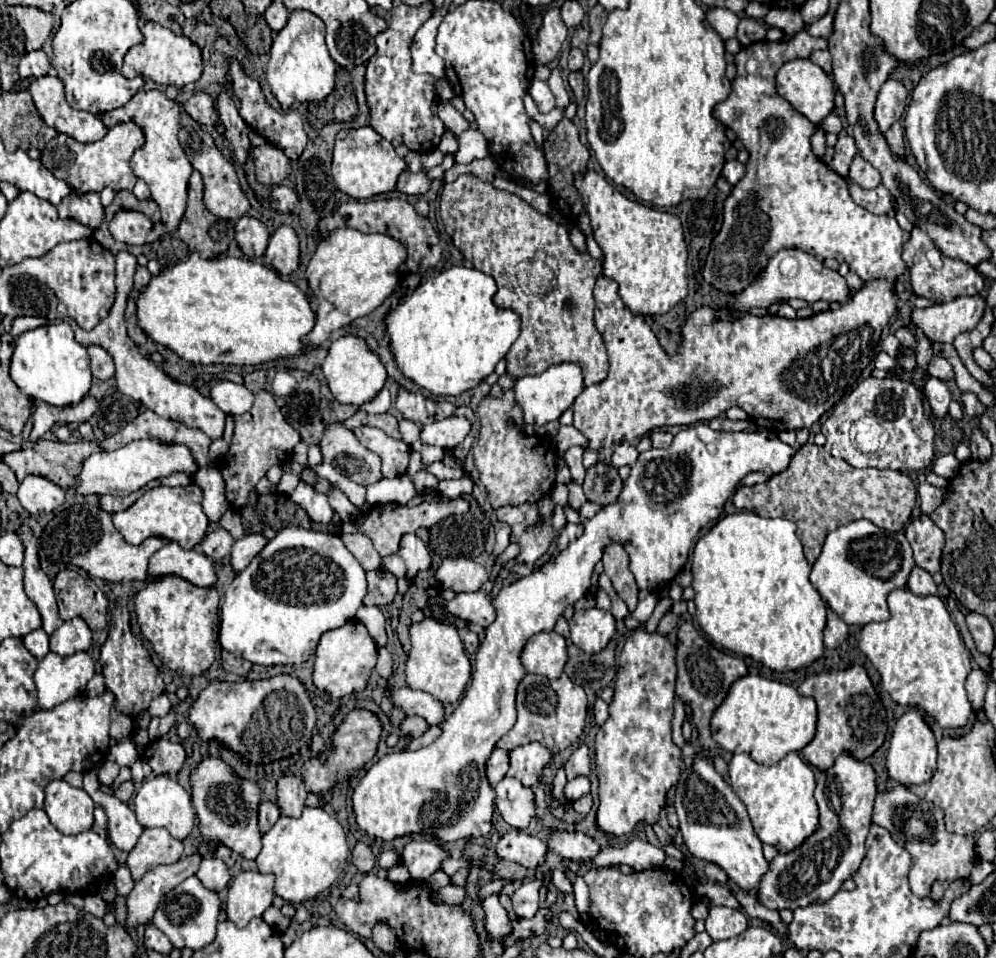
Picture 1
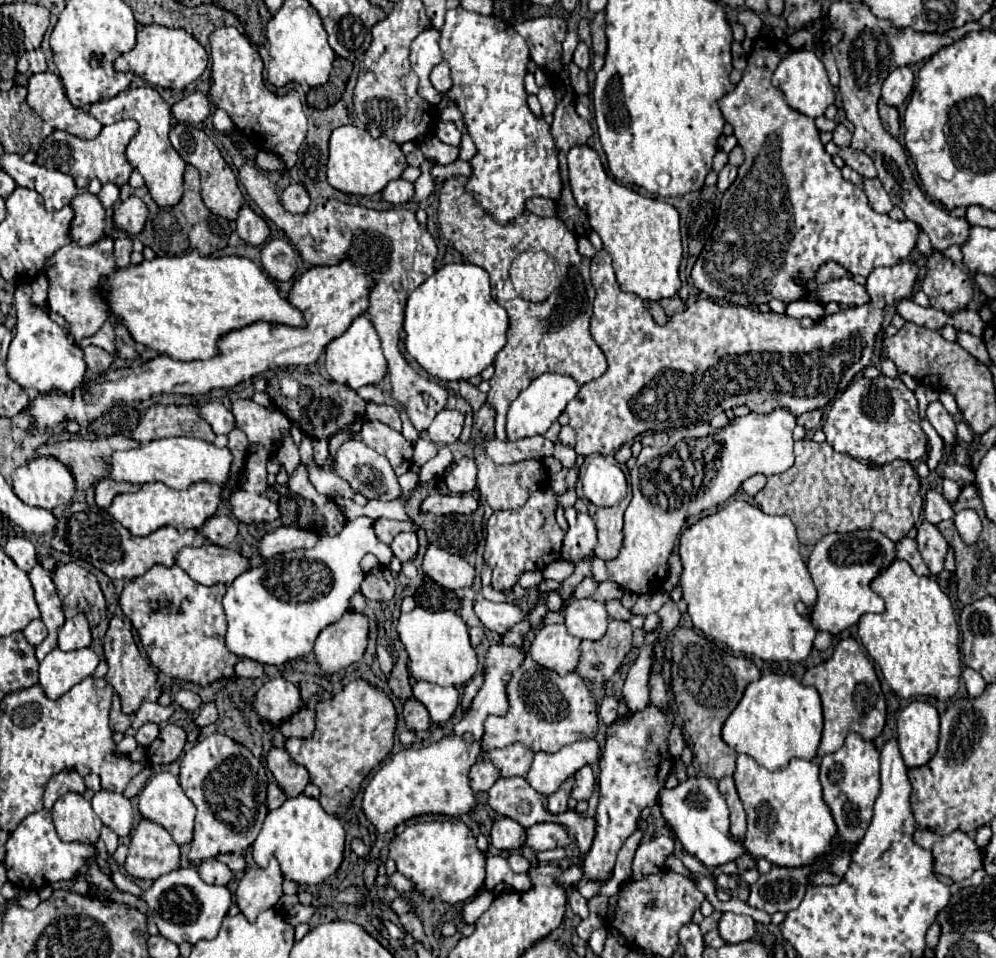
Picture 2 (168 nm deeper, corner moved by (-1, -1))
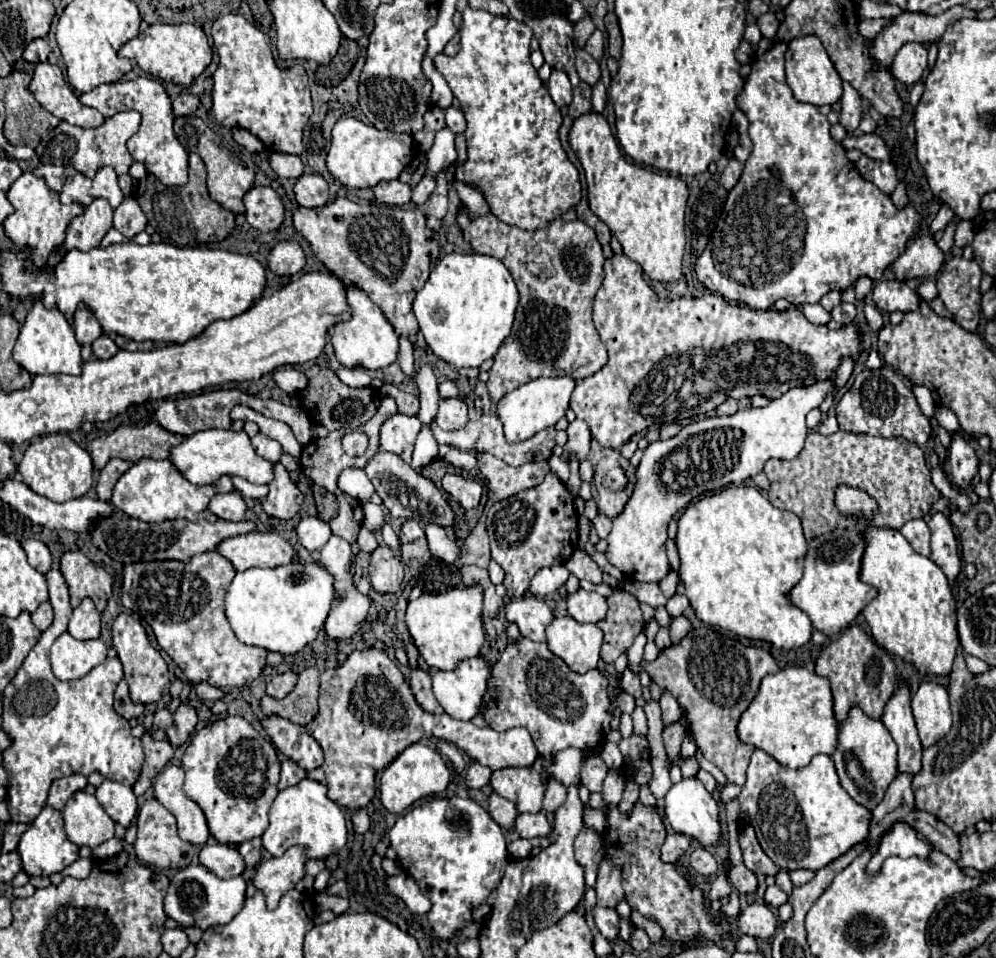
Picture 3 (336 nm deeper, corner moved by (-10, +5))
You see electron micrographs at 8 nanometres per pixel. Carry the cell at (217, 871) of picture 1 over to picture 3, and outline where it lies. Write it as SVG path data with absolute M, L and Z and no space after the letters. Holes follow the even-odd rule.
M206 844L200 852L200 864L212 870L218 878L240 876L244 870L244 860L238 850L224 844Z

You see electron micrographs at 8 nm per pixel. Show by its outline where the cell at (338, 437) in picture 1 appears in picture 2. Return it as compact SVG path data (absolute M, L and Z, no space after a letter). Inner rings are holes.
M355 436L353 440L345 442L335 458L335 472L347 480L353 490L357 490L359 494L363 494L369 500L397 500L401 496L401 486L397 482L397 474L393 472L389 460L381 454L377 454L375 450L371 450L359 436Z

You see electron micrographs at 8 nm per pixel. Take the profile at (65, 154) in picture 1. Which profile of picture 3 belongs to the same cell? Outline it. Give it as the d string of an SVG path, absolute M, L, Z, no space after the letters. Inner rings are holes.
M130 110L130 112L122 112L122 114L114 114L112 118L108 118L102 126L86 130L80 126L72 126L68 122L60 122L56 126L56 130L52 132L52 138L48 140L46 148L40 154L40 160L44 164L70 164L74 166L78 172L82 172L88 178L94 178L96 172L104 166L112 166L116 170L118 176L128 174L128 168L132 166L134 158L130 156L126 142L132 134L136 134L140 126L140 114Z

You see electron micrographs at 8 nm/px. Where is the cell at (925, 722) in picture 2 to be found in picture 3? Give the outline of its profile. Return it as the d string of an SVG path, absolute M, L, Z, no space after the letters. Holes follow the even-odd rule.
M924 682L912 698L912 712L924 748L936 744L948 734L952 714L944 686L936 682Z

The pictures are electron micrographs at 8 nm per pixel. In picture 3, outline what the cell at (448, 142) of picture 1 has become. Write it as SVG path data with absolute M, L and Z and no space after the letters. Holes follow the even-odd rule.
M450 106L450 108L446 110L446 126L448 126L454 134L462 134L462 132L466 130L466 120L464 120L462 110Z

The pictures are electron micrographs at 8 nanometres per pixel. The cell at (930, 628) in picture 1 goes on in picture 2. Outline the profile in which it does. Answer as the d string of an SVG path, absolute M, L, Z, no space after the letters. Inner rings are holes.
M895 558L887 568L879 572L871 580L871 590L877 592L885 600L885 612L881 614L863 614L859 618L859 638L869 656L879 664L887 684L901 696L901 698L915 698L915 696L933 696L939 700L949 700L959 690L961 678L961 652L959 652L959 628L955 620L955 612L951 606L949 596L939 588L935 578L917 576L913 568L905 562Z

